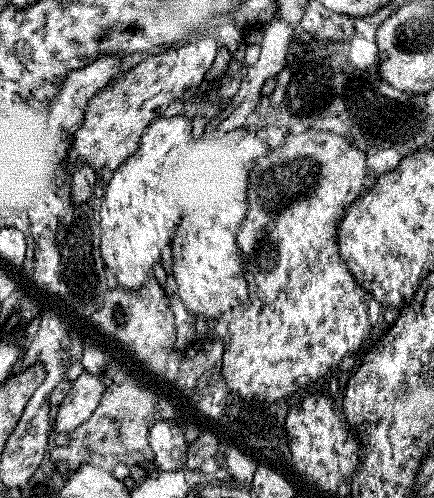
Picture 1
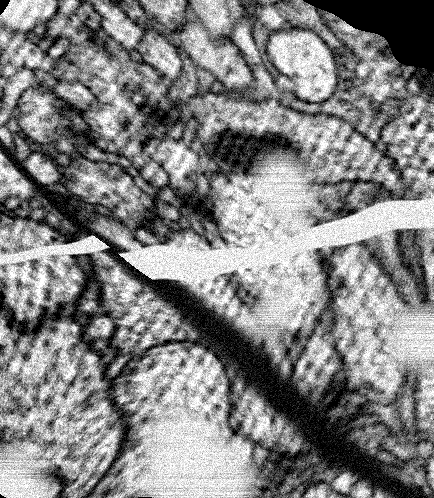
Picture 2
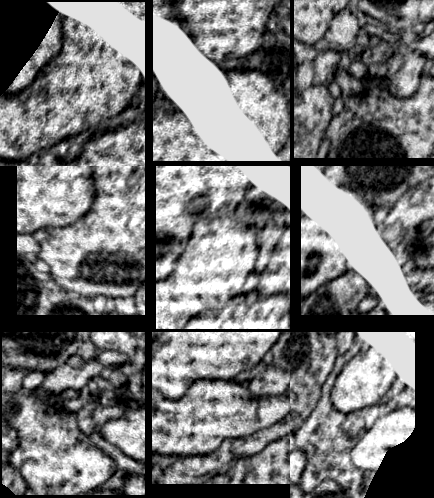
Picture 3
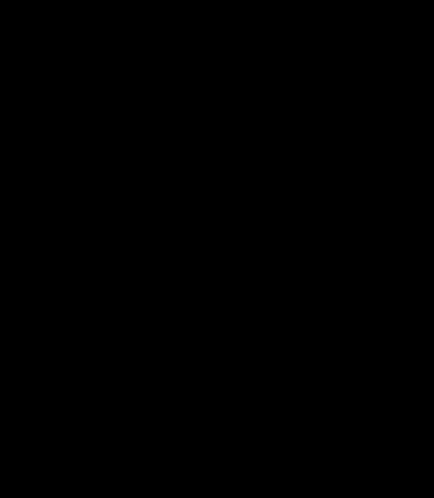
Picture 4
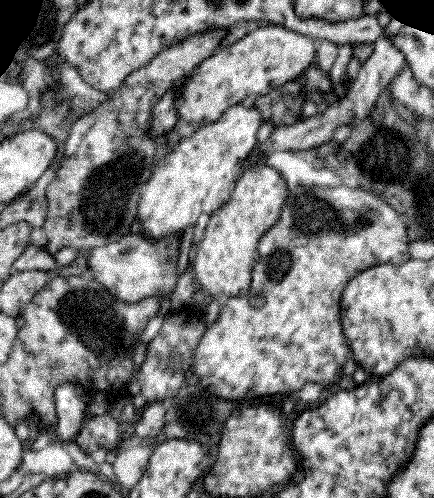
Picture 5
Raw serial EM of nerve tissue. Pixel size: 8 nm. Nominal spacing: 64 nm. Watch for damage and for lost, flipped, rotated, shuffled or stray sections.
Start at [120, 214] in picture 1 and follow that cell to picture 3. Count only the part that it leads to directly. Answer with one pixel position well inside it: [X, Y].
[215, 337]

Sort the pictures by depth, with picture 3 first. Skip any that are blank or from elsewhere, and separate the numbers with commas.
3, 1, 5, 2

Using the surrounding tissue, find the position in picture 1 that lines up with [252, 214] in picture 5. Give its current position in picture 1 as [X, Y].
[217, 217]

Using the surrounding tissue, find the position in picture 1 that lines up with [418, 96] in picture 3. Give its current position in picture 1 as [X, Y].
[144, 434]

